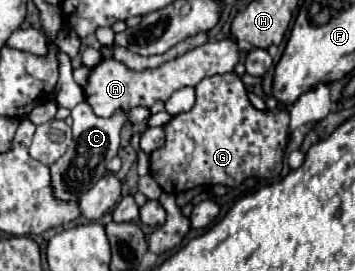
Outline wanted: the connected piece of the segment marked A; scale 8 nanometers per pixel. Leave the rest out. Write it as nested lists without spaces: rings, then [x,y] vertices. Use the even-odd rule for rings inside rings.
[[[223,38],[223,40],[207,42],[199,48],[193,48],[187,54],[183,54],[175,60],[169,60],[157,68],[149,68],[149,70],[141,70],[141,72],[127,68],[123,62],[119,62],[115,58],[105,58],[91,70],[89,80],[83,88],[83,94],[85,94],[87,104],[93,108],[93,112],[97,116],[111,118],[111,114],[115,114],[115,110],[131,110],[135,106],[151,108],[159,100],[167,102],[173,92],[177,92],[185,86],[195,88],[207,76],[233,72],[235,64],[239,62],[239,56],[245,56],[245,50],[239,50],[233,40]]]

